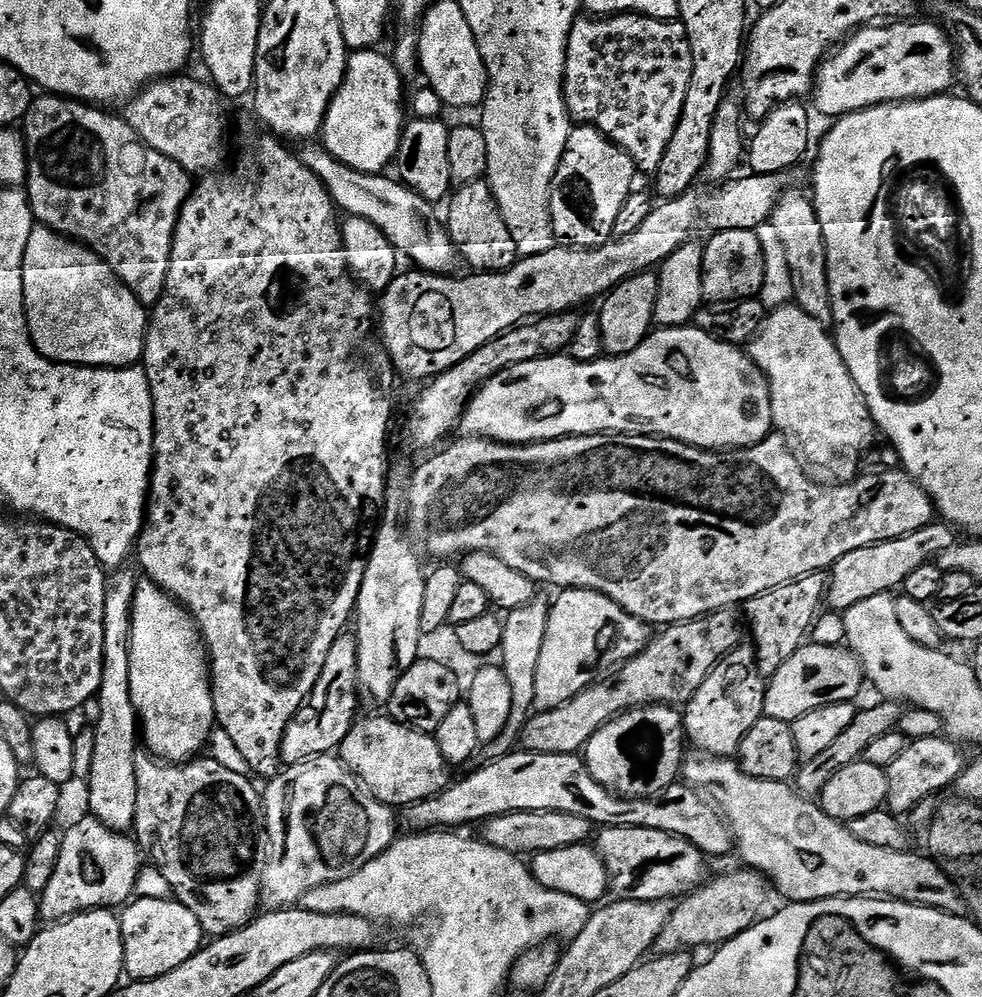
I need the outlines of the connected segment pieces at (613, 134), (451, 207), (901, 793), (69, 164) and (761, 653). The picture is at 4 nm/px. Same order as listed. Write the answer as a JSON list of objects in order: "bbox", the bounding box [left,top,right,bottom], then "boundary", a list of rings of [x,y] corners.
[{"bbox":[546,12,692,248],"boundary":[[[626,12],[623,16],[584,19],[588,20],[577,19],[567,36],[564,62],[564,102],[573,121],[580,123],[581,120],[584,124],[593,124],[597,129],[573,127],[572,132],[566,138],[564,153],[556,167],[556,173],[552,179],[552,188],[548,192],[546,207],[548,209],[548,221],[552,224],[552,234],[557,241],[574,248],[597,248],[599,244],[605,244],[607,240],[613,239],[612,231],[614,230],[614,222],[618,218],[618,210],[622,210],[622,202],[626,202],[628,195],[634,191],[635,184],[632,183],[636,180],[636,164],[648,174],[655,173],[656,167],[660,164],[662,154],[668,145],[668,139],[671,138],[672,130],[676,126],[676,119],[680,117],[682,102],[686,98],[686,90],[690,90],[692,51],[686,30],[679,20],[655,20],[649,16],[638,16],[634,12]]]},{"bbox":[446,179,518,273],"boundary":[[[487,179],[471,180],[468,184],[459,185],[451,193],[446,207],[448,207],[448,220],[446,219],[448,236],[452,240],[452,245],[457,250],[459,259],[461,261],[464,259],[472,267],[469,269],[475,270],[477,273],[505,272],[507,268],[512,267],[516,263],[518,259],[516,243],[506,226],[506,222],[502,218],[500,208],[496,204],[496,196],[492,192],[491,183]]]},{"bbox":[886,734,966,818],"boundary":[[[940,734],[913,739],[908,743],[901,757],[890,762],[890,766],[886,769],[888,774],[887,811],[901,818],[907,817],[913,808],[931,801],[933,799],[931,796],[935,792],[940,792],[943,788],[951,789],[966,767],[963,751],[965,752],[965,749],[957,741]]]},{"bbox":[22,94,190,306],"boundary":[[[40,94],[33,99],[31,106],[26,110],[22,121],[22,135],[24,137],[24,147],[28,153],[28,169],[26,179],[26,195],[28,205],[32,208],[33,217],[43,227],[52,228],[60,235],[69,237],[89,248],[105,260],[110,266],[112,273],[125,284],[134,295],[145,306],[154,306],[160,300],[161,293],[164,292],[164,282],[166,280],[166,270],[170,260],[170,250],[172,248],[172,234],[176,229],[176,219],[179,216],[180,207],[188,200],[190,191],[190,173],[185,168],[178,166],[166,154],[158,154],[150,145],[141,140],[135,130],[132,129],[119,115],[111,116],[111,111],[101,110],[87,102],[81,102],[71,98],[65,98],[55,94]]]},{"bbox":[747,572,828,678],"boundary":[[[815,572],[747,601],[748,624],[756,639],[756,663],[760,665],[760,671],[765,677],[771,678],[778,666],[782,666],[782,662],[786,662],[786,658],[790,658],[805,643],[825,603],[828,579],[824,572]]]}]

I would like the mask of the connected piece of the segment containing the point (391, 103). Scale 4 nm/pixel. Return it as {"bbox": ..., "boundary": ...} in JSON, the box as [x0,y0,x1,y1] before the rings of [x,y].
{"bbox":[320,49,406,175],"boundary":[[[355,49],[349,55],[343,82],[328,103],[320,140],[330,155],[349,168],[379,175],[396,157],[406,123],[406,110],[402,108],[404,80],[395,61],[376,51],[380,50]]]}

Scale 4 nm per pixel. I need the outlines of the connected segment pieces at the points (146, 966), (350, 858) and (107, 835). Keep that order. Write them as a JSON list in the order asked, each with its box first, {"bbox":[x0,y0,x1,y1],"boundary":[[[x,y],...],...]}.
[{"bbox":[120,896,206,981],"boundary":[[[152,896],[145,900],[133,899],[120,916],[124,939],[124,971],[133,981],[170,974],[170,970],[182,966],[182,962],[190,962],[190,958],[194,958],[194,954],[205,947],[206,933],[198,918],[179,900],[167,899],[155,900]]]},{"bbox":[262,755,397,910],"boundary":[[[335,755],[311,756],[310,759],[304,760],[300,764],[293,764],[285,767],[279,774],[271,777],[267,781],[268,789],[263,789],[262,799],[264,801],[264,811],[266,813],[266,823],[268,825],[268,839],[271,844],[271,864],[264,873],[264,886],[262,889],[262,904],[265,909],[279,910],[282,908],[291,908],[299,905],[303,901],[306,894],[310,894],[310,890],[314,890],[318,886],[326,886],[332,882],[338,882],[342,878],[350,878],[358,870],[362,870],[362,866],[366,866],[374,858],[378,858],[387,850],[393,841],[397,839],[396,832],[396,816],[389,805],[384,804],[379,798],[372,795],[360,780],[344,765],[344,761]]]},{"bbox":[39,815,142,922],"boundary":[[[88,815],[84,821],[63,833],[54,878],[50,878],[46,890],[39,897],[41,917],[48,922],[59,922],[68,919],[69,916],[77,916],[80,912],[90,912],[94,908],[112,910],[117,907],[115,904],[127,905],[133,899],[132,891],[140,880],[140,855],[142,849],[131,835],[110,829],[96,819],[95,815]]]}]

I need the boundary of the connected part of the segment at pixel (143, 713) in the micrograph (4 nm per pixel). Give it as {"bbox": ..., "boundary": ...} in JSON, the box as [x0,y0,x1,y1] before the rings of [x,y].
{"bbox":[130,580,216,762],"boundary":[[[151,580],[139,581],[136,597],[132,600],[132,631],[130,646],[130,694],[136,707],[142,740],[155,755],[165,762],[187,762],[197,755],[200,747],[209,743],[216,724],[212,701],[210,661],[203,636],[188,609],[172,599],[164,589]]]}

